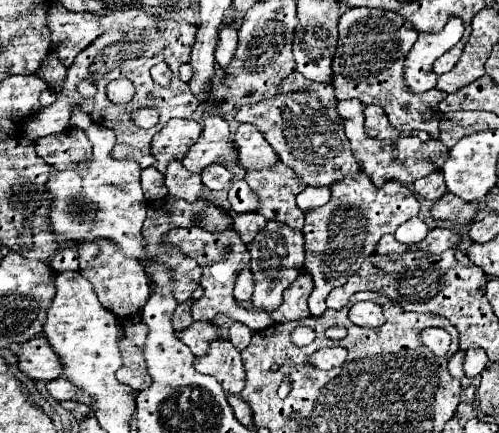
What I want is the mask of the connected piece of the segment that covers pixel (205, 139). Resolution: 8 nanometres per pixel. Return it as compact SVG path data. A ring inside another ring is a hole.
M205 109L201 119L203 133L197 139L197 145L193 145L193 149L189 149L189 153L185 155L183 159L185 169L189 169L191 173L201 173L207 165L221 163L235 171L239 167L237 165L239 149L231 141L229 123L213 109Z

